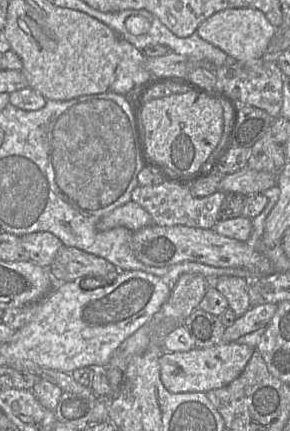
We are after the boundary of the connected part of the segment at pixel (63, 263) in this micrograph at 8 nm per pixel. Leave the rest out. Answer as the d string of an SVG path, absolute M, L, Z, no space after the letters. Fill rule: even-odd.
M65 245L58 250L48 271L53 279L53 288L59 283L85 278L114 281L120 272L115 265L101 257Z

